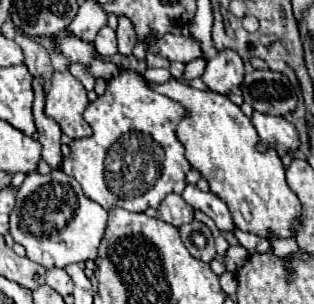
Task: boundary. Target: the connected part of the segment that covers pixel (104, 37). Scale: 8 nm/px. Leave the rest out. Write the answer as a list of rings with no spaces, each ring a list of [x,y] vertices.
[[[104,27],[100,29],[96,41],[96,51],[102,55],[102,57],[112,57],[118,53],[118,41],[116,41],[116,31],[110,29],[110,27]]]

